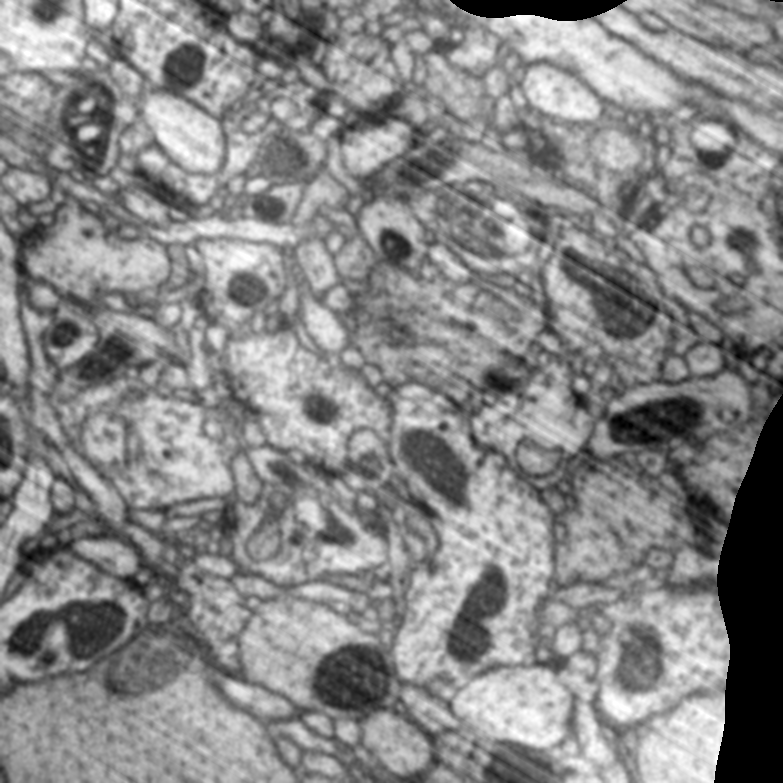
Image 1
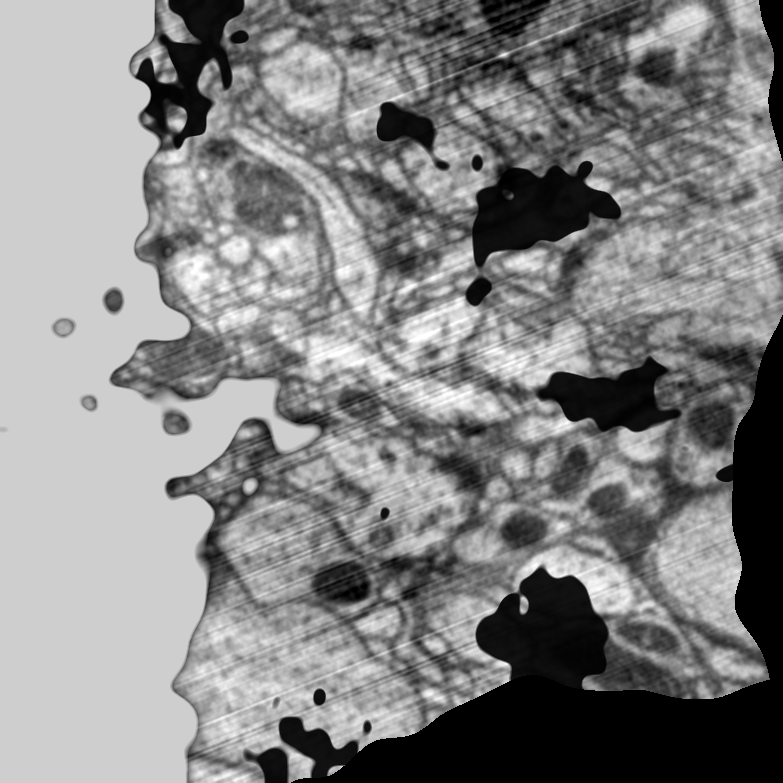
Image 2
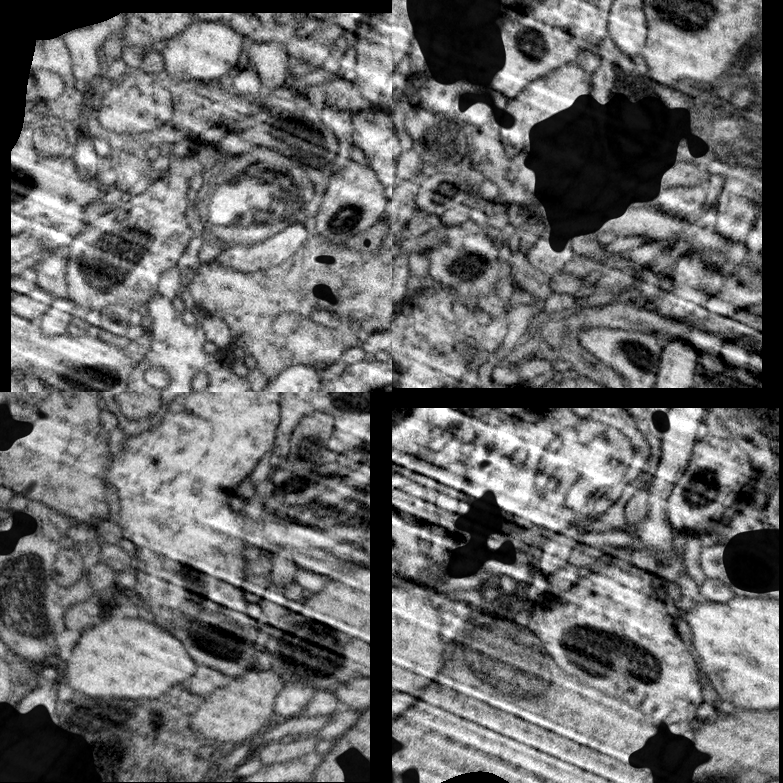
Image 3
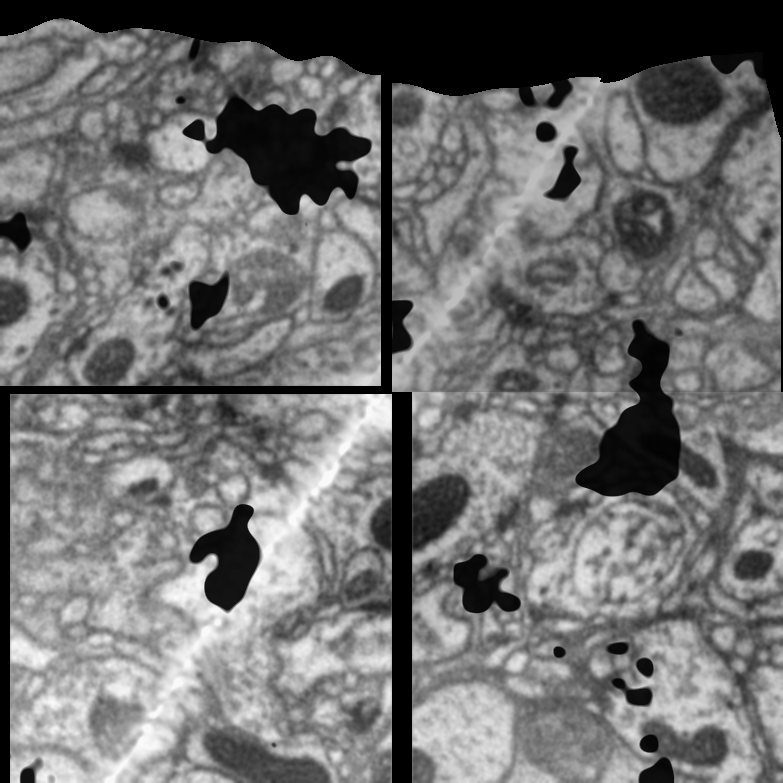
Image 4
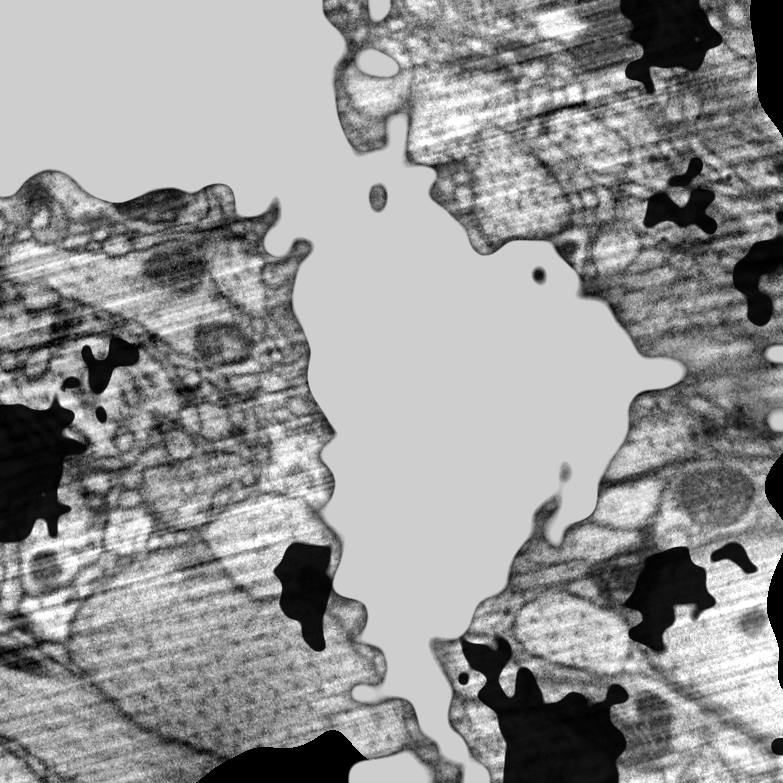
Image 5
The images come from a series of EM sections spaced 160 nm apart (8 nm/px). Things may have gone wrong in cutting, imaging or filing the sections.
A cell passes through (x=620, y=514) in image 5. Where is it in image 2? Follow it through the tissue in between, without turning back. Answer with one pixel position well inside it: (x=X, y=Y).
(x=642, y=438)

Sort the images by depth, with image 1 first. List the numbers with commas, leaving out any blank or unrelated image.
1, 3, 4, 2, 5

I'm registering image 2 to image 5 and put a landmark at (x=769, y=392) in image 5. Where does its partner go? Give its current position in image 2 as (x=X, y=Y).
(x=741, y=317)

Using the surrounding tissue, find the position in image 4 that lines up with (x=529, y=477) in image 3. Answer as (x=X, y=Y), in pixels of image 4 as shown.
(x=578, y=566)

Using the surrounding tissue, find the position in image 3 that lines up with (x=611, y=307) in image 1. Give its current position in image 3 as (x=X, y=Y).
(x=121, y=266)

